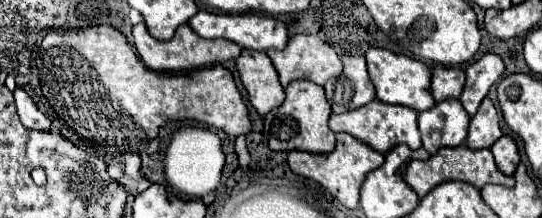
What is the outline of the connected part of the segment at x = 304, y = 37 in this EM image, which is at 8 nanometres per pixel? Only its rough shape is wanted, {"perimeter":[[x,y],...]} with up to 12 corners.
{"perimeter":[[295,34],[267,54],[283,86],[301,78],[323,86],[343,70],[315,34]]}

